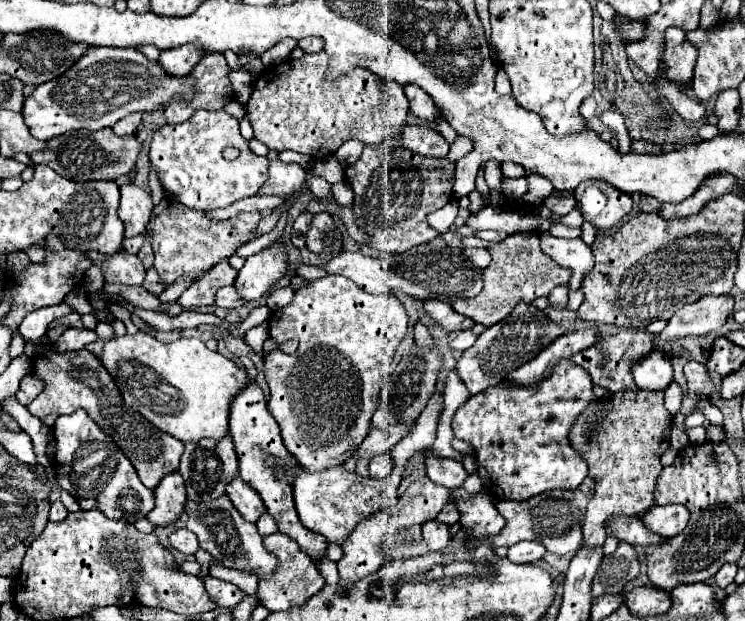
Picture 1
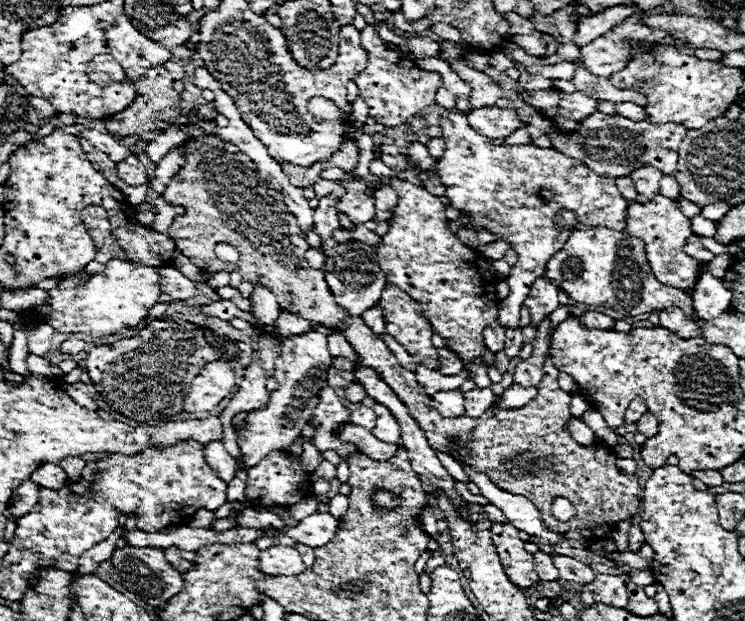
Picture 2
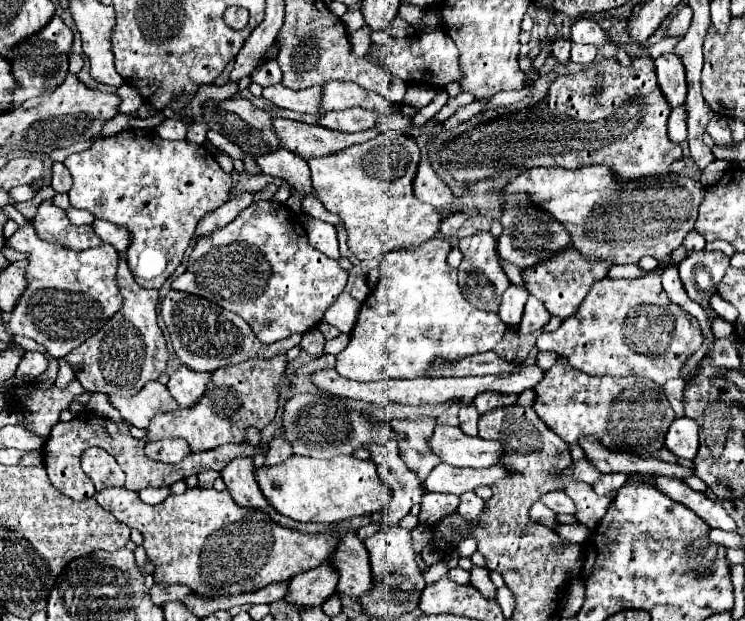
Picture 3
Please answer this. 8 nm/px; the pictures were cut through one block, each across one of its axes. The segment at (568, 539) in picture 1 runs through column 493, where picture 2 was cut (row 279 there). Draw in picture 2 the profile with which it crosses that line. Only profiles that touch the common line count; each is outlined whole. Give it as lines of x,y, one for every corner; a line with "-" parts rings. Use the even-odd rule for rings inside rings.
540,278
532,284
526,300
524,300
524,306
528,308
530,312
530,324
534,328
538,328
538,324
550,316
556,308
560,308
560,302
558,302
558,288
546,280
546,278

